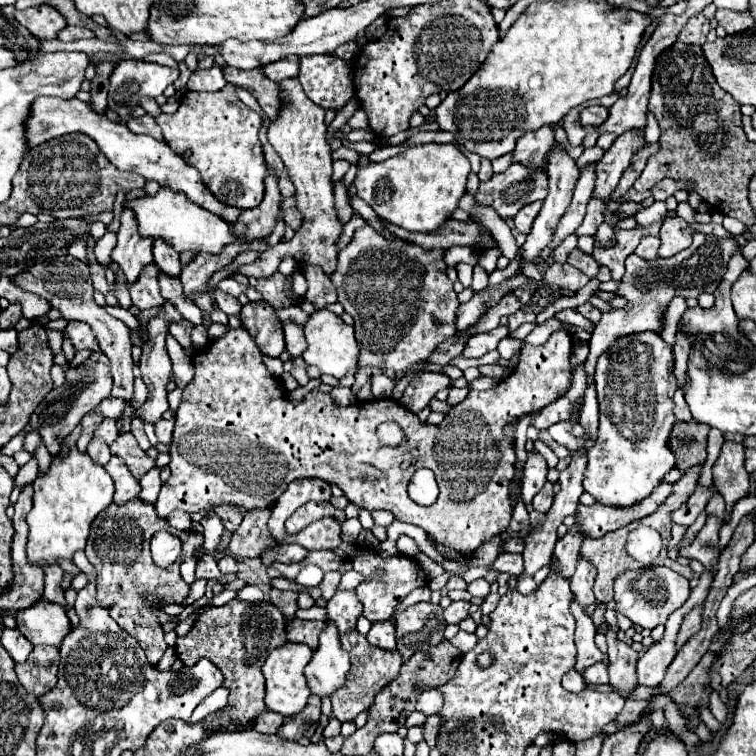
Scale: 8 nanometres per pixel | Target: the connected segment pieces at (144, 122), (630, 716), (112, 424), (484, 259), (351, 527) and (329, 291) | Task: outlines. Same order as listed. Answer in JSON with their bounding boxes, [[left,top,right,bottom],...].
[[126,115,162,141],[615,699,648,723],[94,419,118,441],[478,253,500,275],[341,518,362,543],[302,265,336,311]]

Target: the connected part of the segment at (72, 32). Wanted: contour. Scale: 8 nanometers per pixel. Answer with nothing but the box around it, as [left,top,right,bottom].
[58,25,94,41]

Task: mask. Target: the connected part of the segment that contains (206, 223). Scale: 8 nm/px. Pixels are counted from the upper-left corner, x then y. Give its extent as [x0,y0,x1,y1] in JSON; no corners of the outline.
[128,189,240,253]

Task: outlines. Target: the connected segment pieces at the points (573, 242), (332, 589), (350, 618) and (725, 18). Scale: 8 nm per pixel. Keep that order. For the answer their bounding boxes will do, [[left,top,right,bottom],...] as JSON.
[[553,234,578,263],[318,571,340,599],[326,593,362,635],[716,9,754,33]]

